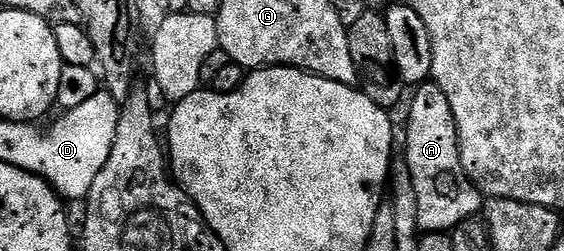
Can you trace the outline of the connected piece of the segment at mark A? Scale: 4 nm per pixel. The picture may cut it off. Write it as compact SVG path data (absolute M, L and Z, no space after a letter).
M432 81L417 84L413 91L414 96L410 99L410 116L406 119L406 152L404 152L404 158L412 173L412 185L416 185L418 225L423 232L444 231L449 233L465 219L473 219L481 212L484 206L484 196L462 168L456 121L452 117L452 105L448 105L448 97L444 97L444 91Z

